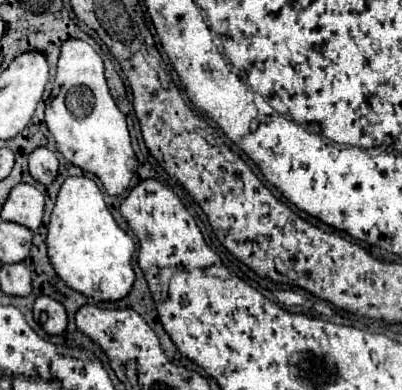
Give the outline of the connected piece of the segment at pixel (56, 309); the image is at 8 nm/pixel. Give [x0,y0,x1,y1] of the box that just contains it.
[34,296,66,334]

